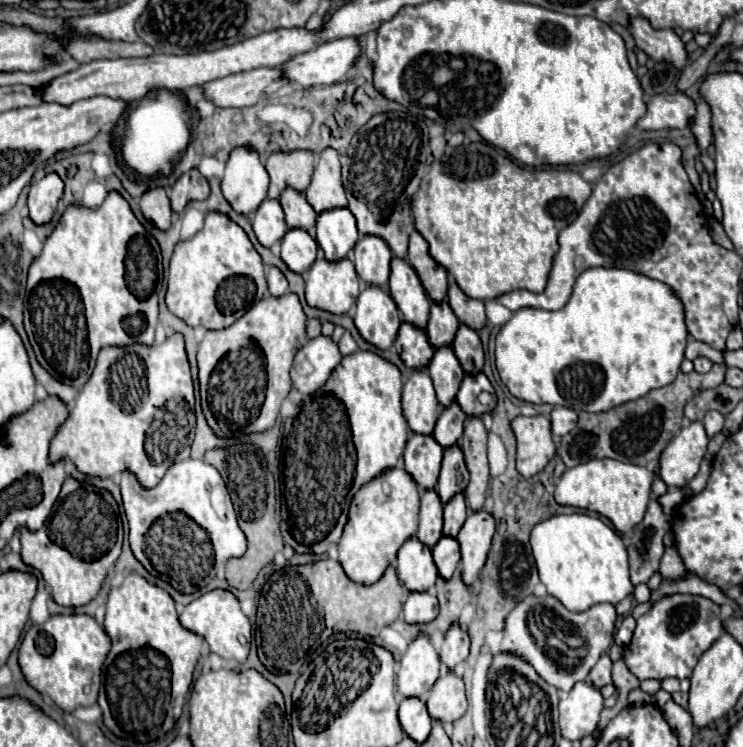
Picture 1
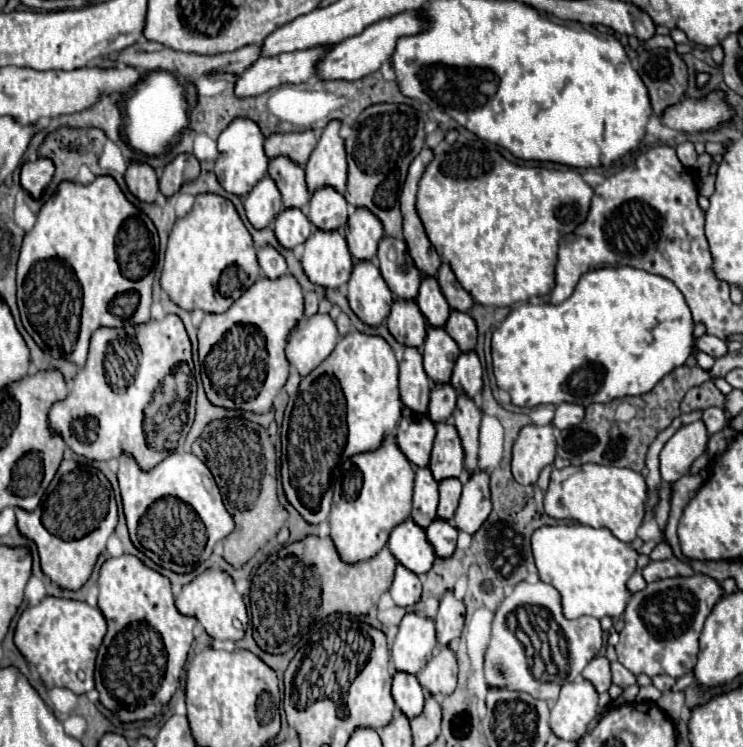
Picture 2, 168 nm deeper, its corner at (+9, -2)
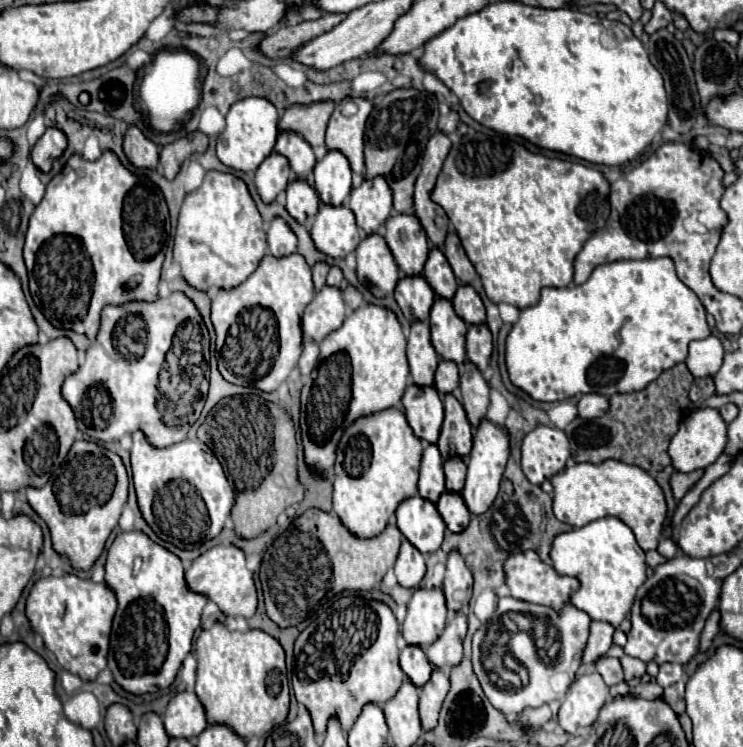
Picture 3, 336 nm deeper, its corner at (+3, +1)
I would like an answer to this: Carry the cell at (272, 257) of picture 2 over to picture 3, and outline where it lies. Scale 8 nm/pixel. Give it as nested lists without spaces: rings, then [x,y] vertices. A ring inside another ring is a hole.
[[[275,218],[269,224],[267,244],[269,244],[269,252],[275,258],[285,258],[285,256],[297,252],[297,238],[295,238],[295,234],[287,228],[287,224],[281,218]]]

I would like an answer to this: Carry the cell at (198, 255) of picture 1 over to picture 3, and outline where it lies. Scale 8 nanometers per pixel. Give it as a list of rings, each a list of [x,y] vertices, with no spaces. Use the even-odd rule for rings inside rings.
[[[207,172],[205,180],[199,190],[185,196],[181,212],[179,212],[179,224],[175,234],[175,246],[173,246],[173,260],[181,266],[183,280],[193,286],[195,290],[211,290],[211,288],[223,288],[231,290],[243,284],[259,266],[259,262],[265,256],[267,240],[263,232],[263,220],[257,212],[257,206],[245,186],[243,180],[223,174],[223,172]]]

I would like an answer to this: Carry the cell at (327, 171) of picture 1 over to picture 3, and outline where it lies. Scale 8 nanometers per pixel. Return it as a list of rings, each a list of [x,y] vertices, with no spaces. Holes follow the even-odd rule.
[[[363,98],[353,100],[357,106],[357,112],[353,116],[343,116],[341,108],[337,106],[325,136],[325,148],[341,152],[353,170],[353,174],[363,174],[363,132],[365,132],[365,120],[371,112],[371,102]]]

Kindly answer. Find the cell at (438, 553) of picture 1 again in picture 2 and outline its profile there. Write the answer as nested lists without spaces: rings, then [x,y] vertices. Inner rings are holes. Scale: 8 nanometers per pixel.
[[[435,519],[435,523],[431,523],[431,527],[425,529],[429,543],[435,547],[435,553],[439,557],[451,557],[455,551],[455,543],[457,543],[457,529],[443,519]]]

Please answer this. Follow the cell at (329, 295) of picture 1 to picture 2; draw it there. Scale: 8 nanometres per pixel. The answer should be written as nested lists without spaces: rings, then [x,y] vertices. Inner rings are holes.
[[[315,229],[305,241],[301,263],[307,277],[323,287],[341,287],[347,283],[353,269],[353,257],[349,253],[345,235],[339,229]]]

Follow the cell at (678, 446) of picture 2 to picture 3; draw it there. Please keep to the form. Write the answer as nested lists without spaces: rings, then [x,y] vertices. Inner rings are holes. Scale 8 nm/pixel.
[[[703,408],[703,410],[693,410],[685,420],[679,424],[679,432],[671,438],[669,444],[669,456],[671,464],[679,472],[693,472],[699,468],[705,468],[717,460],[717,456],[723,452],[727,444],[727,424],[721,420],[719,412],[713,408]]]

